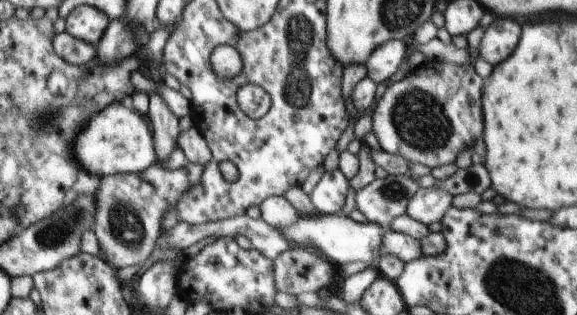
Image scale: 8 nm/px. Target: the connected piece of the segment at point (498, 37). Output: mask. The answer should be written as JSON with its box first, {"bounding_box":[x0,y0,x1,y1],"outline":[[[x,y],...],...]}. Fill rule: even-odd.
{"bounding_box":[478,18,521,65],"outline":[[[497,18],[485,30],[478,52],[492,65],[505,61],[517,47],[521,35],[521,21],[516,18]]]}

